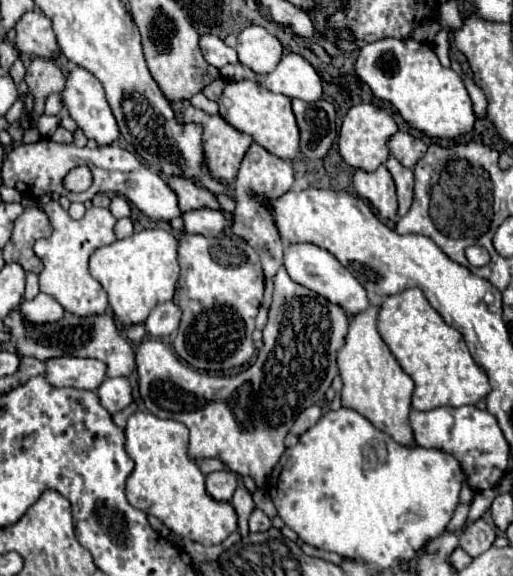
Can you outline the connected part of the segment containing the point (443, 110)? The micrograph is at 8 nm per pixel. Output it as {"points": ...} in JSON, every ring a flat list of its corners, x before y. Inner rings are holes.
{"points":[[380,38,358,50,354,70,356,76,372,88,376,98,388,100,412,128,432,138,456,138,474,126,476,116,460,74,452,68,444,68,428,44]]}

